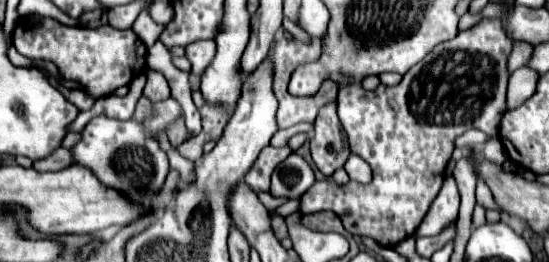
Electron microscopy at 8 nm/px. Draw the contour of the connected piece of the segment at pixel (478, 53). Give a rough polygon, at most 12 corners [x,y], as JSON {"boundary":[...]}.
{"boundary":[[482,18],[338,118],[370,184],[316,182],[300,212],[396,246],[452,142],[498,134],[512,40]]}

